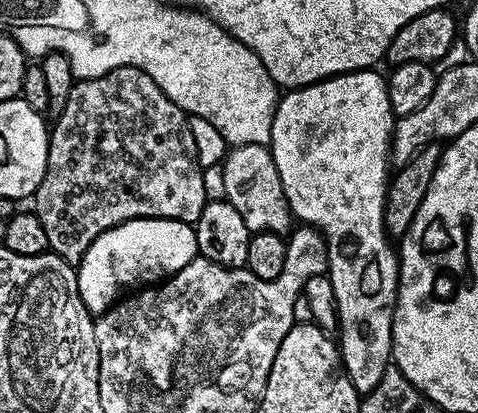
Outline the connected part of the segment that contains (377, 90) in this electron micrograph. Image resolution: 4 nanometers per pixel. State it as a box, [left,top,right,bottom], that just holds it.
[269,70,399,394]

